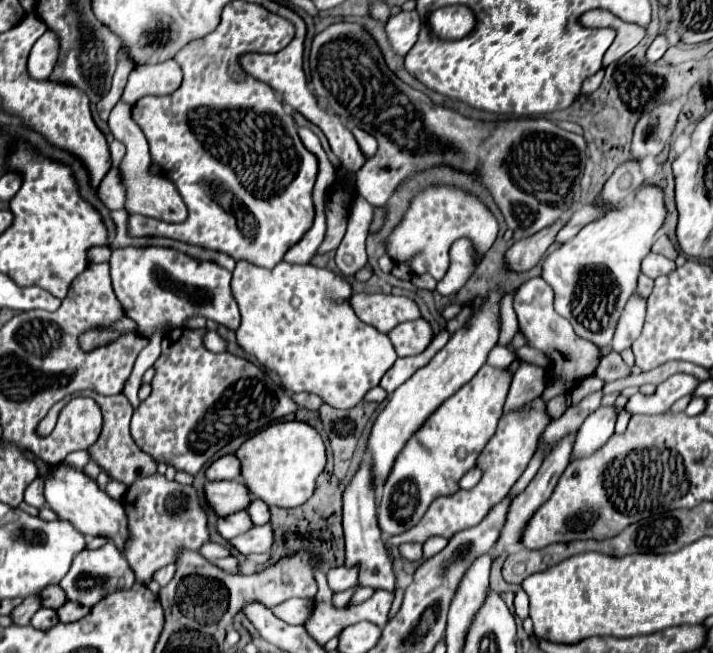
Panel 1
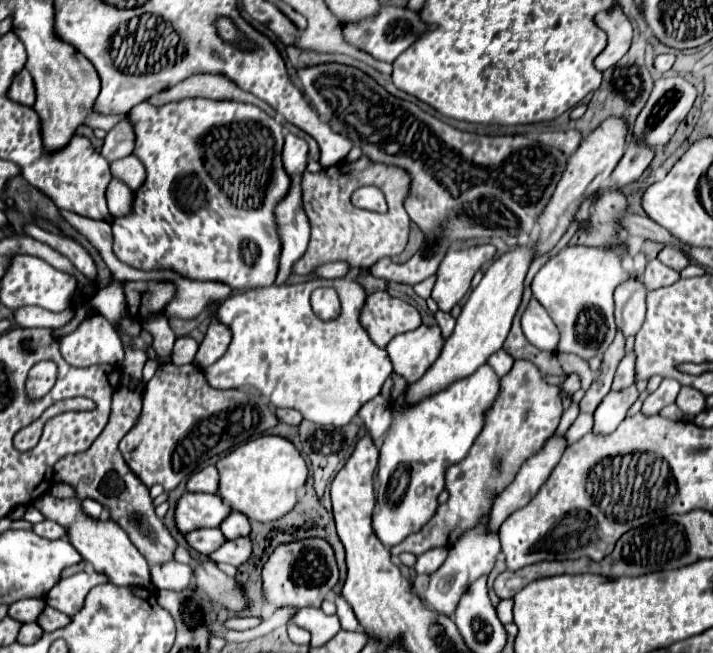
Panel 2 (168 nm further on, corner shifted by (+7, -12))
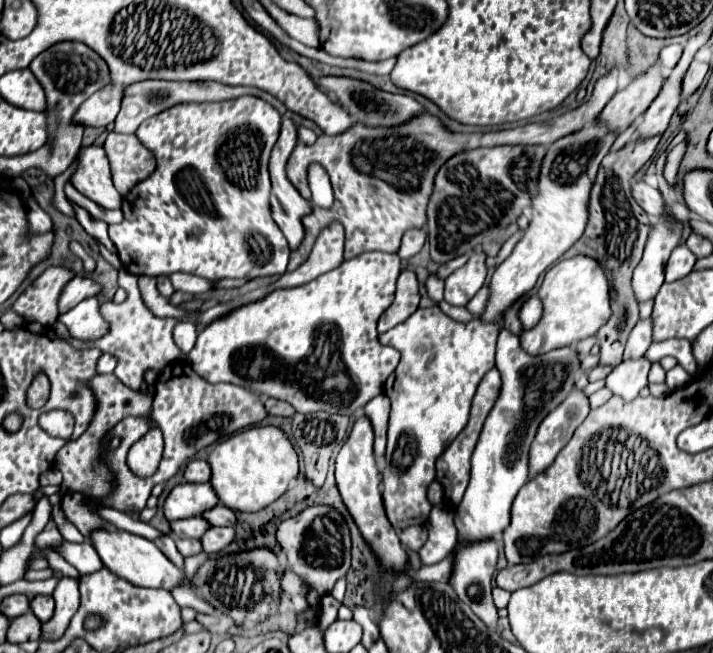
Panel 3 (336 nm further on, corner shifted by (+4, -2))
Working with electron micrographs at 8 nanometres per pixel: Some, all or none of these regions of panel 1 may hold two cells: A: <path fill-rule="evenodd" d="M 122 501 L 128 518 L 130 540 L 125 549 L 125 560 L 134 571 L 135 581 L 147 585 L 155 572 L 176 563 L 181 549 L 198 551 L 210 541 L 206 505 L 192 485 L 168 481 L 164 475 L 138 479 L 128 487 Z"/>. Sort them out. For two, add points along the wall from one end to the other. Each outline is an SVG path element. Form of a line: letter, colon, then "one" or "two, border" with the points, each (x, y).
A: one

